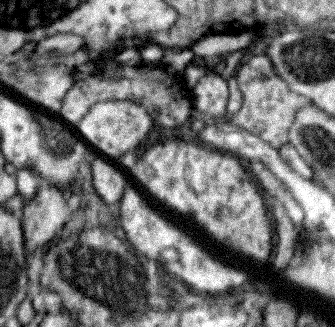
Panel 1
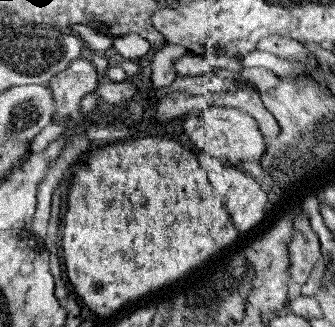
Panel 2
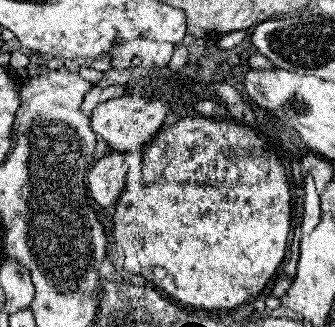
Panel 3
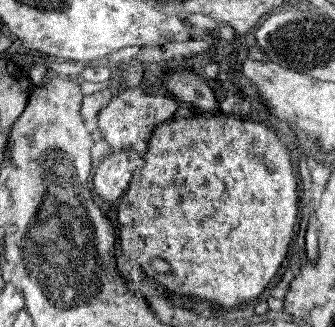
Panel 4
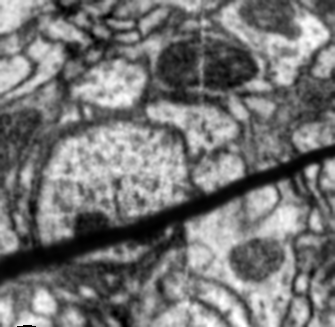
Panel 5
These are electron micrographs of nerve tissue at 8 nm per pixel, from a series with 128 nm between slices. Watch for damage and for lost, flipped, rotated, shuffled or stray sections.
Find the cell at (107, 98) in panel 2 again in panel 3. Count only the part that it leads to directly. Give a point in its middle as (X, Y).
(325, 114)

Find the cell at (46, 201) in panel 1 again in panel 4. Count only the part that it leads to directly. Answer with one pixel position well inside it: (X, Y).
(0, 319)

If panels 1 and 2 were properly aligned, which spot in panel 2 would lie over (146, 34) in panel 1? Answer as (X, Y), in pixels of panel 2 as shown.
(190, 35)

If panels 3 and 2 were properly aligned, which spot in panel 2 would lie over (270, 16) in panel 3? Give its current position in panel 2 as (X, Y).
(70, 24)

